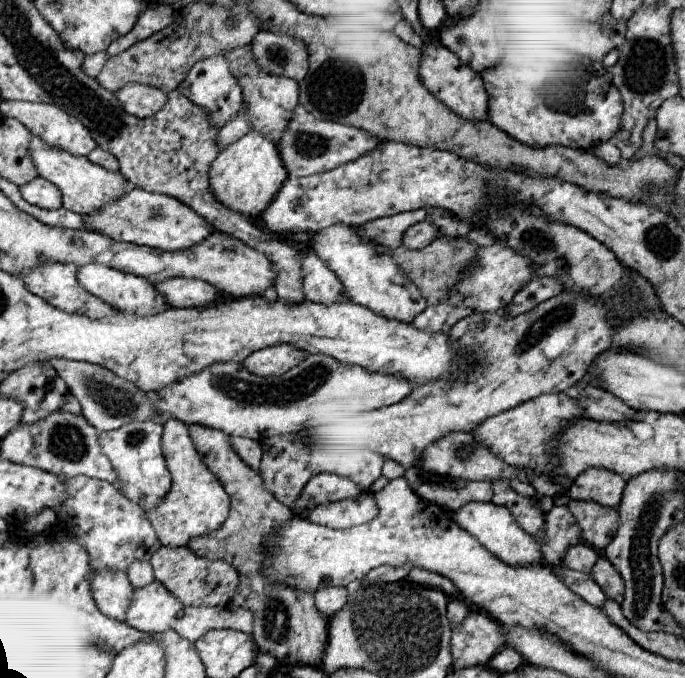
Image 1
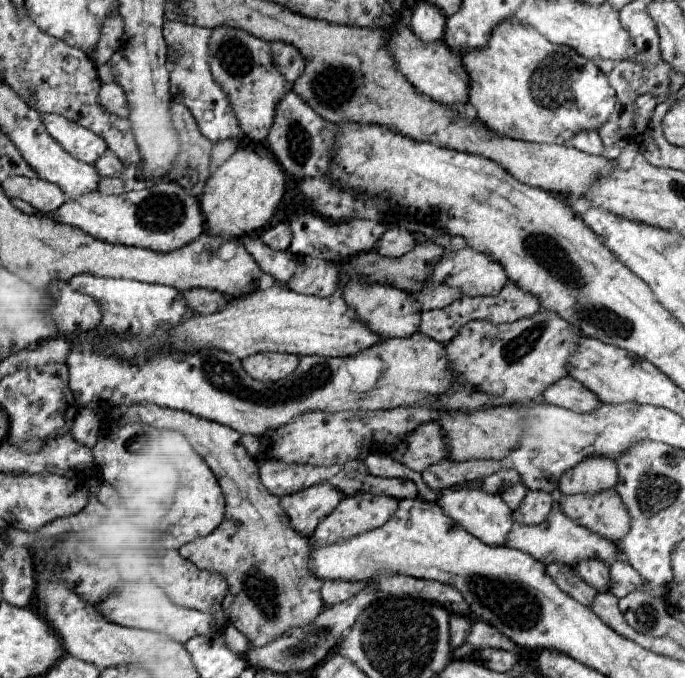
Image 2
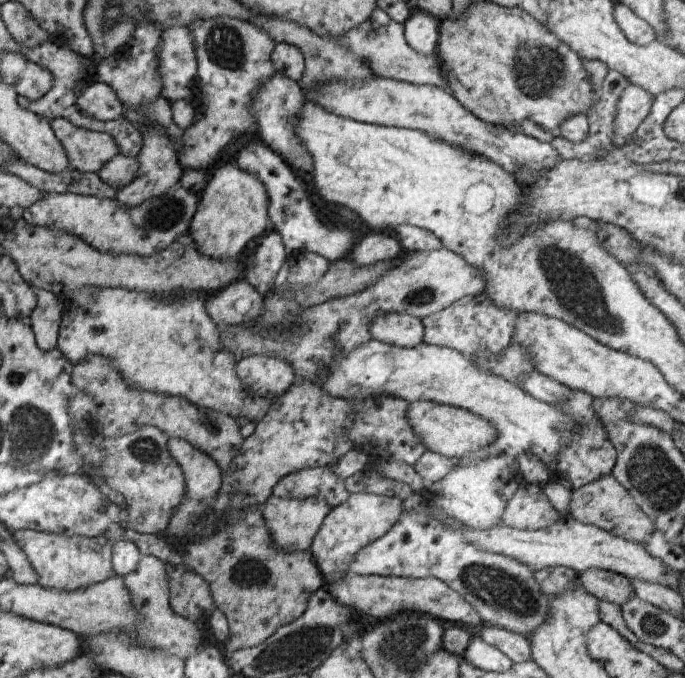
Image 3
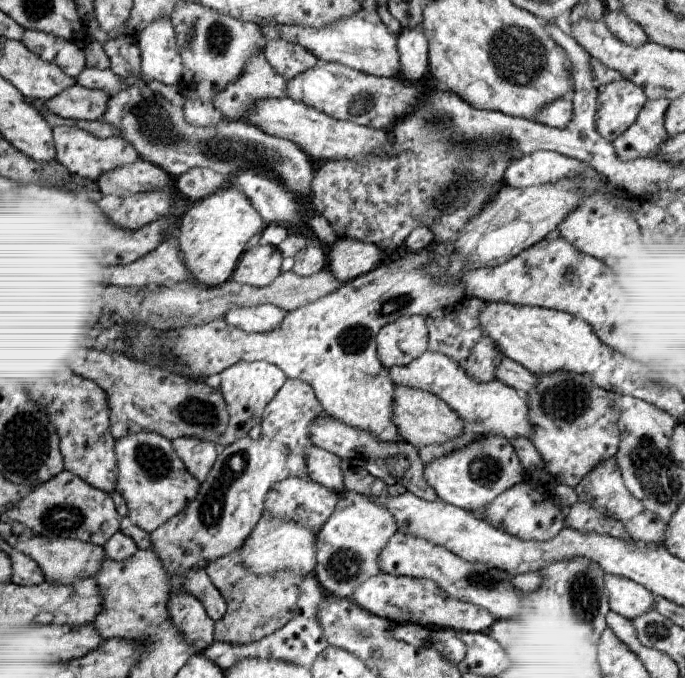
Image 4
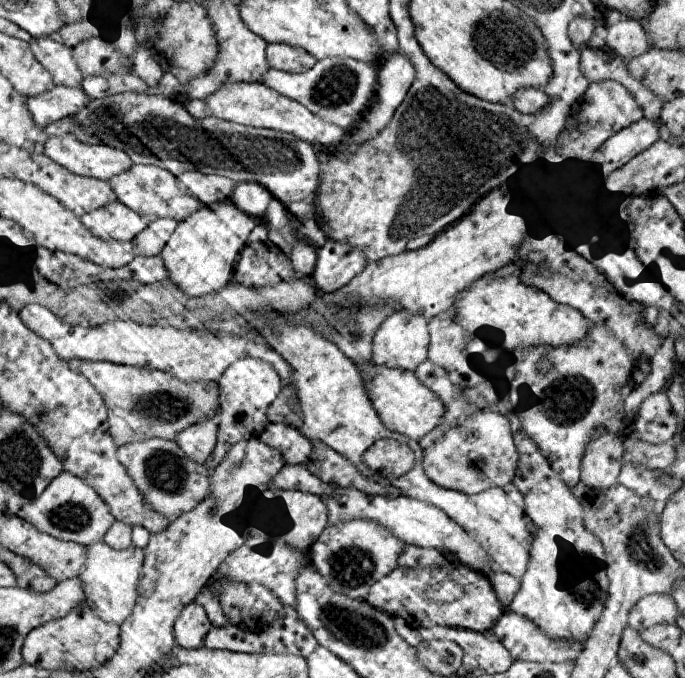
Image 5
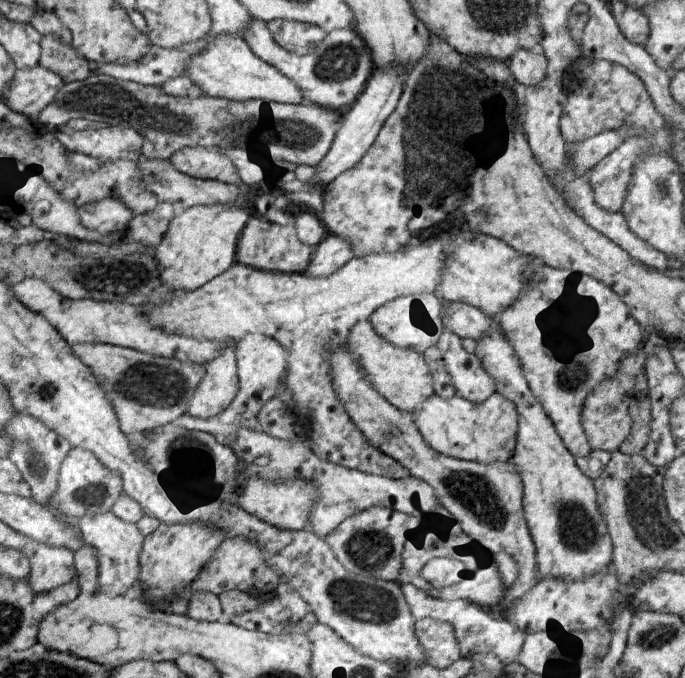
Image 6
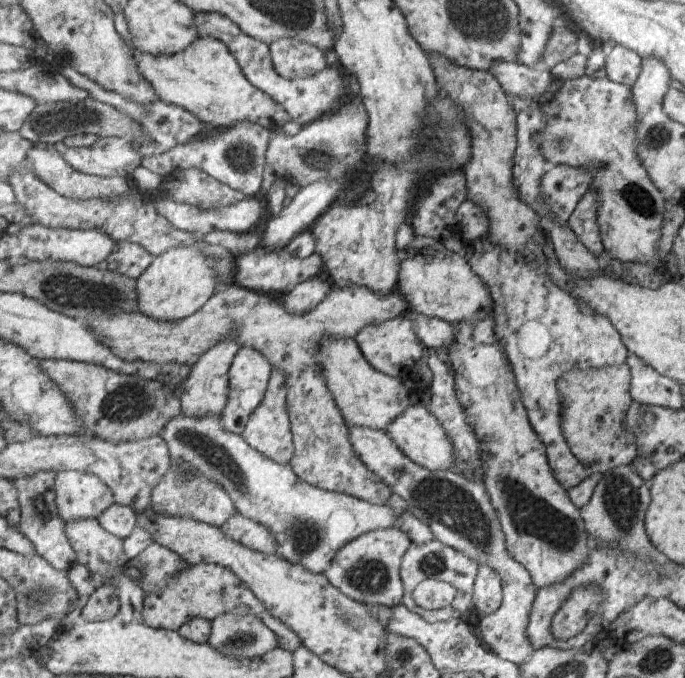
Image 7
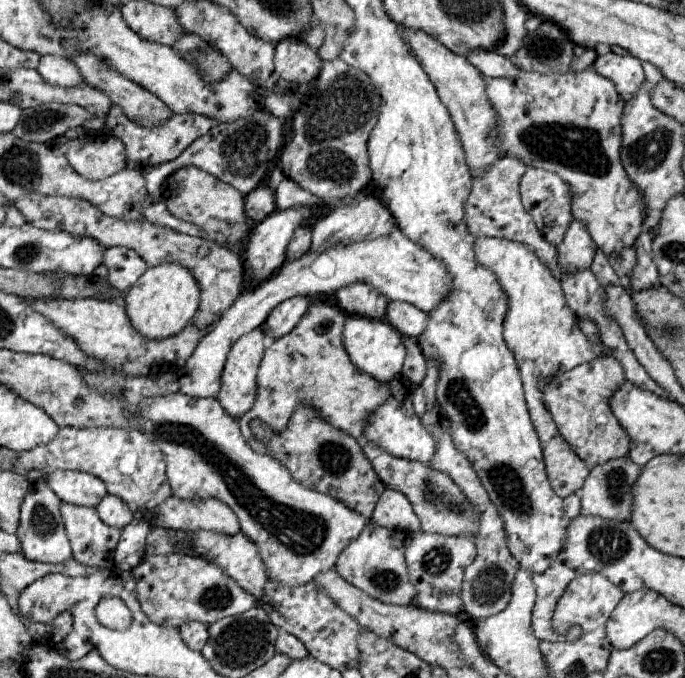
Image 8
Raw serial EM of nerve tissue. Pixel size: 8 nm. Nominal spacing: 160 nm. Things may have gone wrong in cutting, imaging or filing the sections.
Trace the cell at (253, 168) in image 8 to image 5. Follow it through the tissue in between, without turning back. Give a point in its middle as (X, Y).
(253, 198)

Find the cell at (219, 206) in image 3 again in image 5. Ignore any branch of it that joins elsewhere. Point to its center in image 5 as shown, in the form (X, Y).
(199, 256)

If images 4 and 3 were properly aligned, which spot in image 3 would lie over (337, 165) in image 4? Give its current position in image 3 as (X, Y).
(337, 165)

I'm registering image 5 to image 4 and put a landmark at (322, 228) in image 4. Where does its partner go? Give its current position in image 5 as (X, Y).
(322, 228)

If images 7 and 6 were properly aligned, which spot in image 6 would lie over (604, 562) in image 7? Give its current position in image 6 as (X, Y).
(614, 538)

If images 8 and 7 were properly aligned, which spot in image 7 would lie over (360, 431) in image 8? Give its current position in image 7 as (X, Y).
(360, 431)

